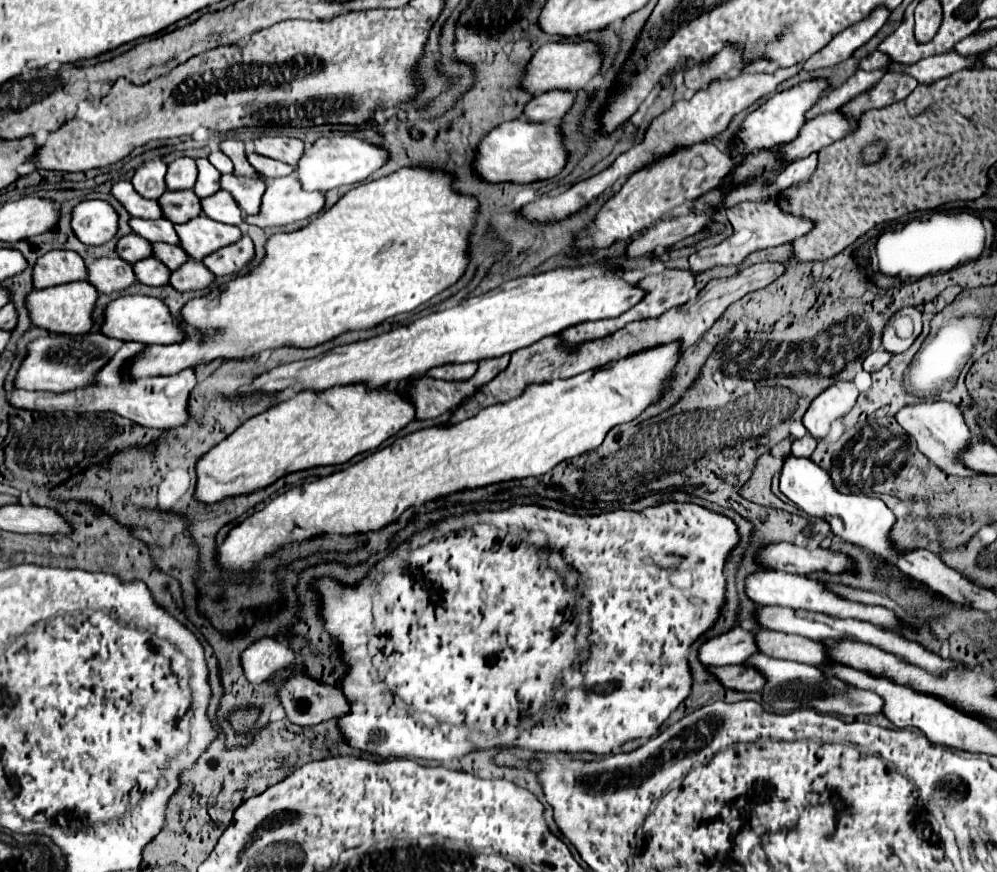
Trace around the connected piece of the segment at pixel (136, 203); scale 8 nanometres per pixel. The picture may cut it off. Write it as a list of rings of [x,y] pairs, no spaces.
[[[116,182],[112,186],[112,196],[128,210],[130,216],[138,216],[138,218],[162,218],[160,206],[156,200],[146,200],[142,198],[130,182]]]

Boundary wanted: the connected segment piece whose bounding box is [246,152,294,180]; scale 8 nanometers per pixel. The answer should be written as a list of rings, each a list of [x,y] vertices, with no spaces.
[[[246,152],[246,156],[248,156],[248,162],[252,164],[252,168],[256,168],[256,172],[260,172],[260,176],[266,180],[288,176],[294,172],[292,166],[278,162],[278,160],[272,160],[272,158],[266,158],[266,156],[260,156],[256,152]]]

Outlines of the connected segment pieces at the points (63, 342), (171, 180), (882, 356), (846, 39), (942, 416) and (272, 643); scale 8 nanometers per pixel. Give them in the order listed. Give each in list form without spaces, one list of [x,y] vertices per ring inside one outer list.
[[[88,332],[84,336],[44,336],[28,344],[26,358],[14,376],[14,388],[22,390],[46,390],[46,392],[68,392],[84,386],[96,370],[100,370],[110,356],[122,346],[122,340],[100,336],[100,332]]]
[[[178,158],[168,164],[166,188],[168,190],[190,190],[196,182],[196,164],[192,158]]]
[[[880,350],[869,354],[863,361],[862,366],[866,372],[874,373],[884,367],[890,361],[892,354]]]
[[[876,8],[866,20],[840,32],[826,48],[822,48],[818,54],[814,54],[808,60],[808,64],[804,64],[802,68],[804,70],[816,70],[816,68],[830,68],[830,66],[844,62],[846,58],[852,56],[854,50],[858,50],[862,44],[866,44],[884,26],[888,16],[890,16],[888,10]]]
[[[918,402],[912,406],[904,406],[896,412],[896,422],[910,434],[916,438],[918,442],[918,450],[930,458],[934,464],[938,464],[944,472],[954,474],[954,476],[978,476],[978,472],[968,470],[966,466],[962,466],[960,462],[956,462],[956,454],[964,448],[964,444],[970,442],[970,430],[964,424],[962,412],[958,410],[958,406],[950,404],[950,402]]]
[[[262,638],[242,654],[242,668],[252,684],[266,682],[286,666],[294,666],[294,650],[274,638]]]

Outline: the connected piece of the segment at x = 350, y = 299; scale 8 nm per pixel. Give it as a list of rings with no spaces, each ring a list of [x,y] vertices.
[[[400,168],[398,172],[394,172],[392,176],[368,182],[368,184],[360,184],[358,188],[352,188],[350,192],[346,192],[332,208],[328,208],[326,212],[320,212],[316,218],[310,220],[308,226],[296,230],[296,232],[282,232],[282,234],[274,234],[264,250],[264,258],[262,262],[250,270],[244,276],[232,278],[230,282],[224,282],[216,288],[216,296],[214,290],[210,294],[206,294],[208,298],[194,298],[190,302],[186,302],[180,310],[180,324],[194,328],[196,332],[186,332],[184,340],[172,346],[146,346],[144,352],[136,354],[124,368],[124,374],[128,378],[148,378],[148,376],[172,376],[176,372],[182,372],[184,368],[196,368],[200,364],[210,364],[214,360],[246,360],[246,358],[254,358],[256,354],[264,352],[264,350],[276,350],[282,346],[292,346],[292,348],[314,348],[320,346],[324,342],[330,342],[334,338],[338,338],[344,332],[354,332],[354,330],[368,330],[378,326],[380,322],[402,314],[402,312],[410,312],[416,306],[420,306],[422,302],[428,302],[432,296],[436,296],[438,292],[442,292],[444,288],[452,286],[466,270],[468,264],[468,254],[466,254],[466,236],[470,234],[472,222],[476,218],[478,212],[478,202],[472,196],[460,196],[454,192],[452,188],[452,176],[448,172],[430,172],[426,168]]]

